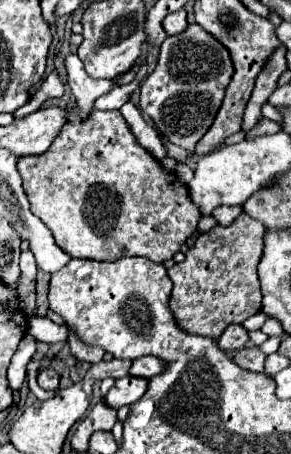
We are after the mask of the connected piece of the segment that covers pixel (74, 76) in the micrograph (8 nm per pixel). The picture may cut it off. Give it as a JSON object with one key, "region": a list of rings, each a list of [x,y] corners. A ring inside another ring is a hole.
{"region":[[[68,54],[66,70],[68,70],[68,86],[72,88],[72,94],[76,98],[78,118],[88,120],[90,114],[94,112],[96,98],[110,92],[114,88],[114,84],[112,84],[112,80],[92,80],[84,72],[84,64],[76,54]]]}

